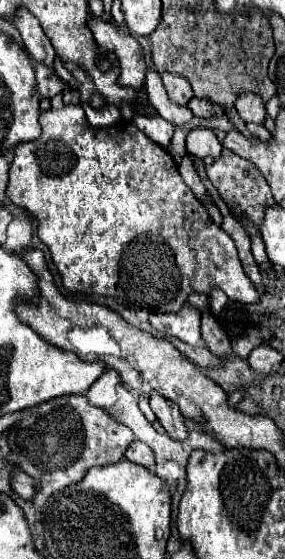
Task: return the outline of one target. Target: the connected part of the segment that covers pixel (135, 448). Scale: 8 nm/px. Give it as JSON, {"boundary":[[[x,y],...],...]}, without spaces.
{"boundary":[[[134,441],[134,443],[130,443],[130,447],[126,449],[126,455],[124,455],[128,461],[132,461],[132,463],[138,463],[138,465],[142,465],[142,467],[146,467],[146,469],[154,469],[154,453],[150,451],[150,447],[148,445],[144,445],[144,443],[140,443],[140,441]]]}

